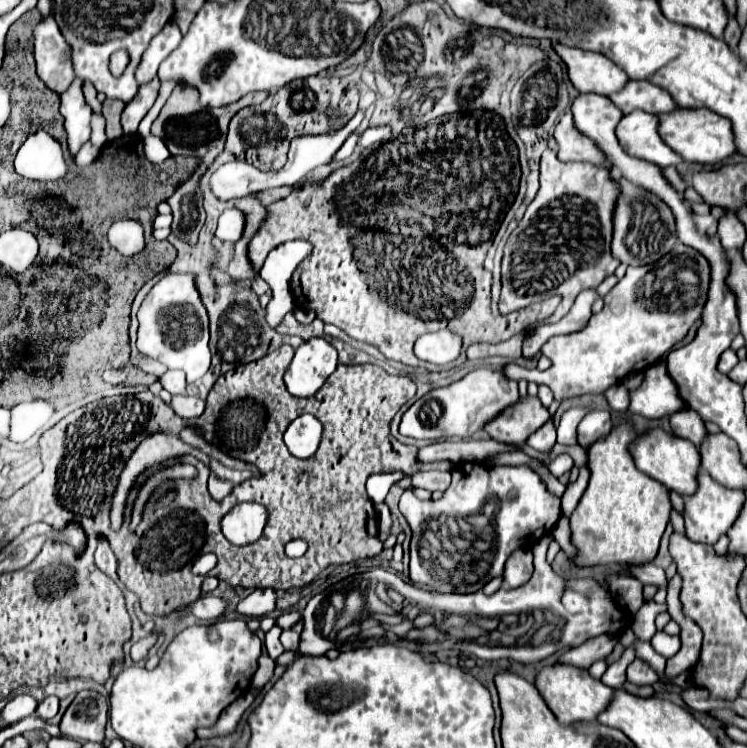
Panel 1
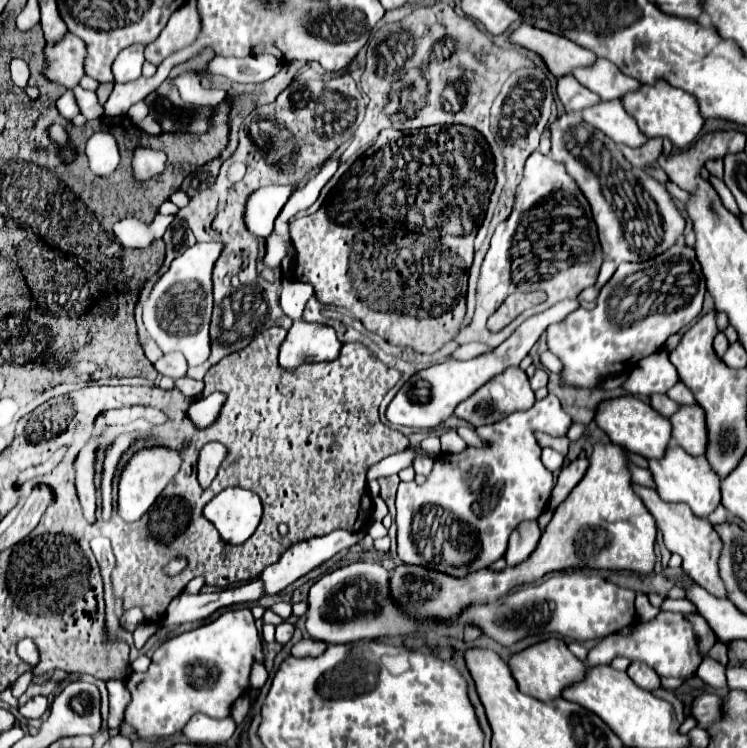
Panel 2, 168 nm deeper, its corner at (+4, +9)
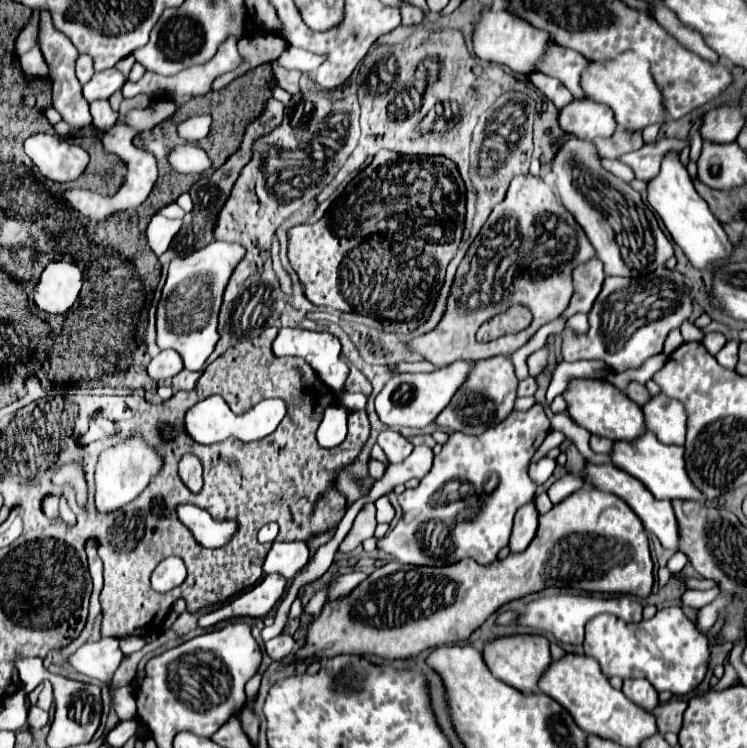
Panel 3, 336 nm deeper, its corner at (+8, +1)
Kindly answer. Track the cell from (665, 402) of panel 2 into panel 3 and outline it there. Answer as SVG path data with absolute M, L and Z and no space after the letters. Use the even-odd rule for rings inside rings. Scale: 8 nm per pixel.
M632 382L630 386L628 386L628 390L626 390L626 396L630 398L630 400L634 400L638 406L644 406L652 396L648 394L648 390L646 390L646 386L642 386L642 384L638 384L638 382Z

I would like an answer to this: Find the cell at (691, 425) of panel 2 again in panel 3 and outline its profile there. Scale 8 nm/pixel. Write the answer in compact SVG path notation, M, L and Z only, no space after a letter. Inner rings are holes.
M660 394L660 396L654 396L642 408L642 412L646 418L646 428L654 432L662 444L684 446L688 412L678 400L672 400Z

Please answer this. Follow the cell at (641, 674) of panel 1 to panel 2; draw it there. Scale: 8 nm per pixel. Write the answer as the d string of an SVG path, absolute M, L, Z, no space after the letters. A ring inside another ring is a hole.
M632 662L632 664L628 666L626 674L628 674L640 688L644 688L644 690L648 690L648 692L660 688L660 678L658 678L658 674L656 674L652 668L648 668L648 664Z

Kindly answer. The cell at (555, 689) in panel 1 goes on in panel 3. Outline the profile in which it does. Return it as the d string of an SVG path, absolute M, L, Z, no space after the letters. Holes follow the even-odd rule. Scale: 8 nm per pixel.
M508 636L508 638L498 638L494 642L488 642L484 646L484 660L490 668L490 672L510 684L512 688L520 690L522 694L536 694L540 692L538 682L544 676L544 672L552 664L552 654L550 654L550 640L546 636Z

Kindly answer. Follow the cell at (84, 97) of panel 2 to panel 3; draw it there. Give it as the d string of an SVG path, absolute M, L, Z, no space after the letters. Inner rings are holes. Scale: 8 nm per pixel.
M48 10L40 12L40 42L38 44L40 44L40 50L44 54L46 64L50 68L50 80L54 84L54 88L52 88L52 106L62 114L62 118L68 124L80 126L80 128L90 126L92 124L92 116L90 116L90 110L88 110L88 102L84 100L82 86L78 84L78 80L74 76L74 62L76 62L78 50L74 48L74 44L62 32L58 32L54 28Z

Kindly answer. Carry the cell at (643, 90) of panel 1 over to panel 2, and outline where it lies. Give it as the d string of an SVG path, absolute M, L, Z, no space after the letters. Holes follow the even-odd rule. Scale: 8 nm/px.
M596 58L596 64L590 64L588 68L576 68L572 76L592 92L596 92L602 100L614 100L624 96L630 90L636 90L640 86L638 80L622 74L616 66L612 66L610 60Z

